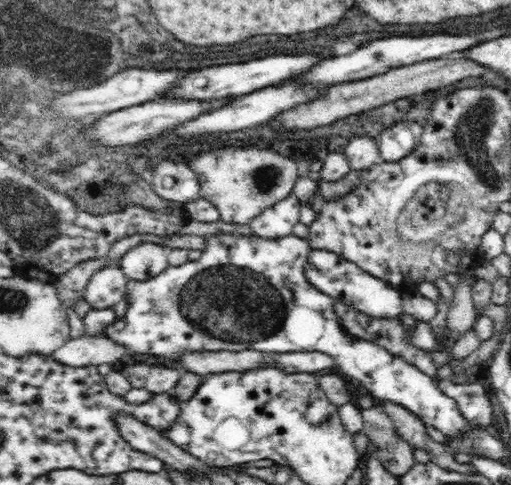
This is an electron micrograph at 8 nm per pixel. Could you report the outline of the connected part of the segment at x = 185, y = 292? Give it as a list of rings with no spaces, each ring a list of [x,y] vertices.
[[[221,232],[220,234],[213,234],[204,237],[205,247],[202,249],[202,257],[199,260],[191,261],[183,265],[169,266],[166,271],[155,275],[149,281],[129,280],[127,282],[126,295],[128,298],[128,308],[123,317],[117,318],[111,325],[107,325],[102,330],[102,335],[106,335],[113,341],[116,341],[119,345],[124,345],[127,349],[130,349],[131,353],[147,353],[147,355],[159,355],[159,357],[167,357],[167,359],[181,359],[181,355],[185,353],[197,353],[197,352],[218,352],[223,350],[229,350],[232,352],[243,351],[243,349],[257,349],[257,351],[275,351],[275,353],[283,353],[283,351],[321,351],[331,355],[335,358],[335,366],[337,369],[341,369],[345,375],[349,375],[352,381],[358,383],[362,391],[368,393],[376,402],[393,402],[405,407],[411,411],[417,418],[421,419],[425,425],[430,425],[442,431],[448,438],[456,438],[473,428],[479,428],[479,425],[472,425],[469,421],[463,418],[461,411],[457,407],[456,401],[445,395],[437,385],[437,379],[423,373],[418,367],[407,363],[403,358],[393,355],[389,350],[384,347],[379,347],[373,342],[365,341],[363,339],[357,339],[352,335],[349,335],[340,324],[337,314],[334,312],[334,299],[328,297],[321,290],[315,289],[313,285],[307,282],[307,276],[305,276],[305,262],[310,254],[309,244],[301,237],[291,234],[279,239],[267,239],[259,236],[243,236],[241,234],[227,234],[227,232]]]

